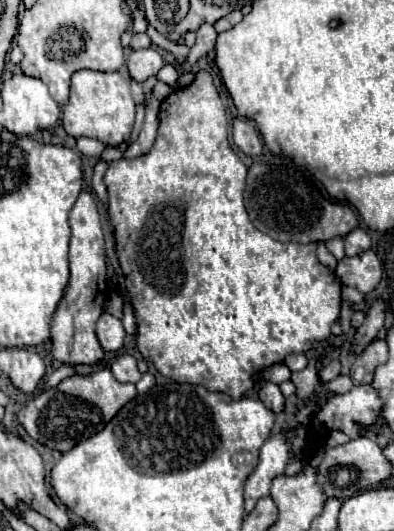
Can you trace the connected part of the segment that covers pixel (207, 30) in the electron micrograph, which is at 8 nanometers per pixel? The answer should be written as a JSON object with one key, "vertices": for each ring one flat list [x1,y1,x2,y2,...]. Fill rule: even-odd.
{"vertices":[[204,23,204,25,196,31,196,43,194,43,192,49,190,49,188,65,184,65,184,69,190,69,192,63,196,63,200,57,204,57,208,51,212,51,214,45,216,45,216,37,218,37,218,33,214,31,214,25]]}

